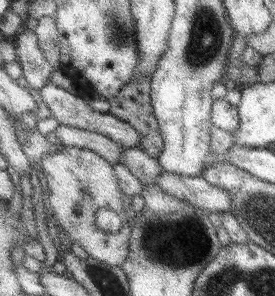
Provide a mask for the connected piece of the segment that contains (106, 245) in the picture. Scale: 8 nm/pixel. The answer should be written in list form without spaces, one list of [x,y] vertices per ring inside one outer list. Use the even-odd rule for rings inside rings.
[[[66,146],[57,153],[44,155],[40,163],[50,191],[48,196],[43,194],[45,213],[53,213],[57,228],[63,228],[69,241],[83,247],[93,259],[112,266],[123,264],[131,252],[133,227],[127,222],[128,207],[123,201],[124,191],[119,186],[114,164],[91,149]],[[99,209],[113,210],[123,221],[123,226],[114,233],[103,232],[95,223]]]

